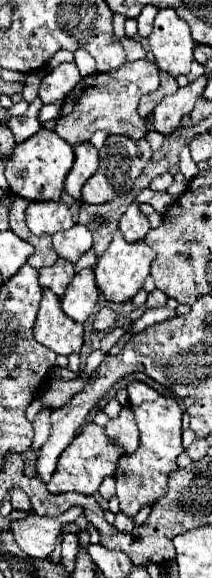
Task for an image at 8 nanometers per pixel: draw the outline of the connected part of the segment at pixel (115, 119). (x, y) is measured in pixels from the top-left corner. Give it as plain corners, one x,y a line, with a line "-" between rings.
139,59
123,63
111,73
93,73
75,85
75,89
63,101
61,115
57,119
55,133
69,145
87,143
97,130
113,135
127,135
129,139
143,139
147,135
147,121
139,115
137,105
143,95
149,95
159,87
159,67
153,61

